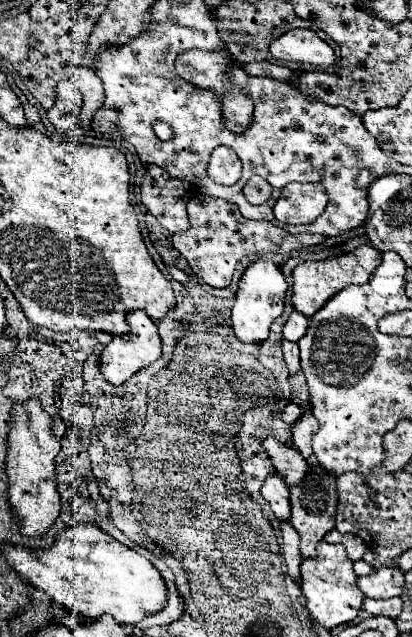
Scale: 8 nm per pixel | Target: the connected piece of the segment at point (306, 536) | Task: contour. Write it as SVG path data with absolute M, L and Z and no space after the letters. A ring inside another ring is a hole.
M315 470L311 476L303 480L303 484L291 488L291 524L299 532L301 538L301 556L313 558L315 544L323 540L323 536L335 528L335 506L337 506L337 486L335 474Z

